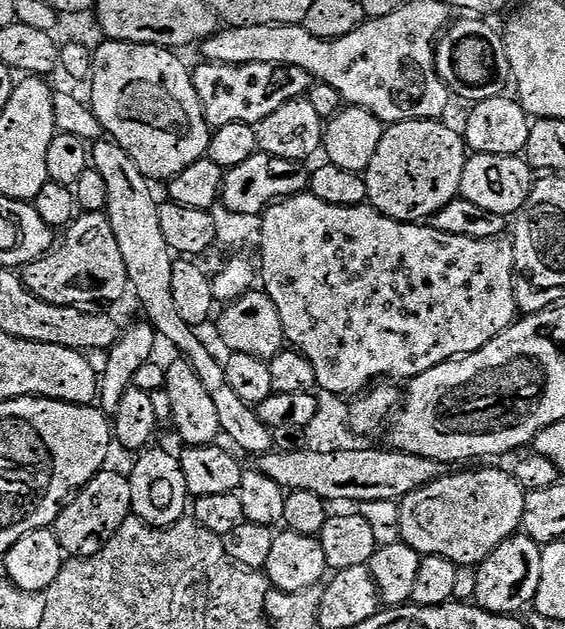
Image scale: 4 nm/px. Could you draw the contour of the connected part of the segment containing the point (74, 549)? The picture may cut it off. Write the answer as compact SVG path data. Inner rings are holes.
M102 471L96 473L77 495L78 497L69 506L66 504L56 514L55 532L66 554L75 557L90 557L100 551L107 543L107 539L111 539L111 535L115 535L115 531L119 531L121 524L131 516L133 507L131 487L128 476L124 472Z

